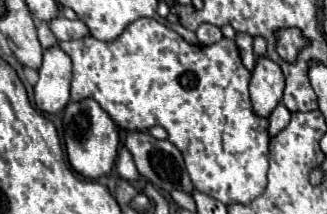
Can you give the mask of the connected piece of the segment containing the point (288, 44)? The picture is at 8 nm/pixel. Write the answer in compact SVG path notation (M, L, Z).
M282 29L278 31L278 45L276 45L276 51L280 53L282 59L294 63L296 61L296 53L300 47L304 47L306 41L300 33L300 29Z

